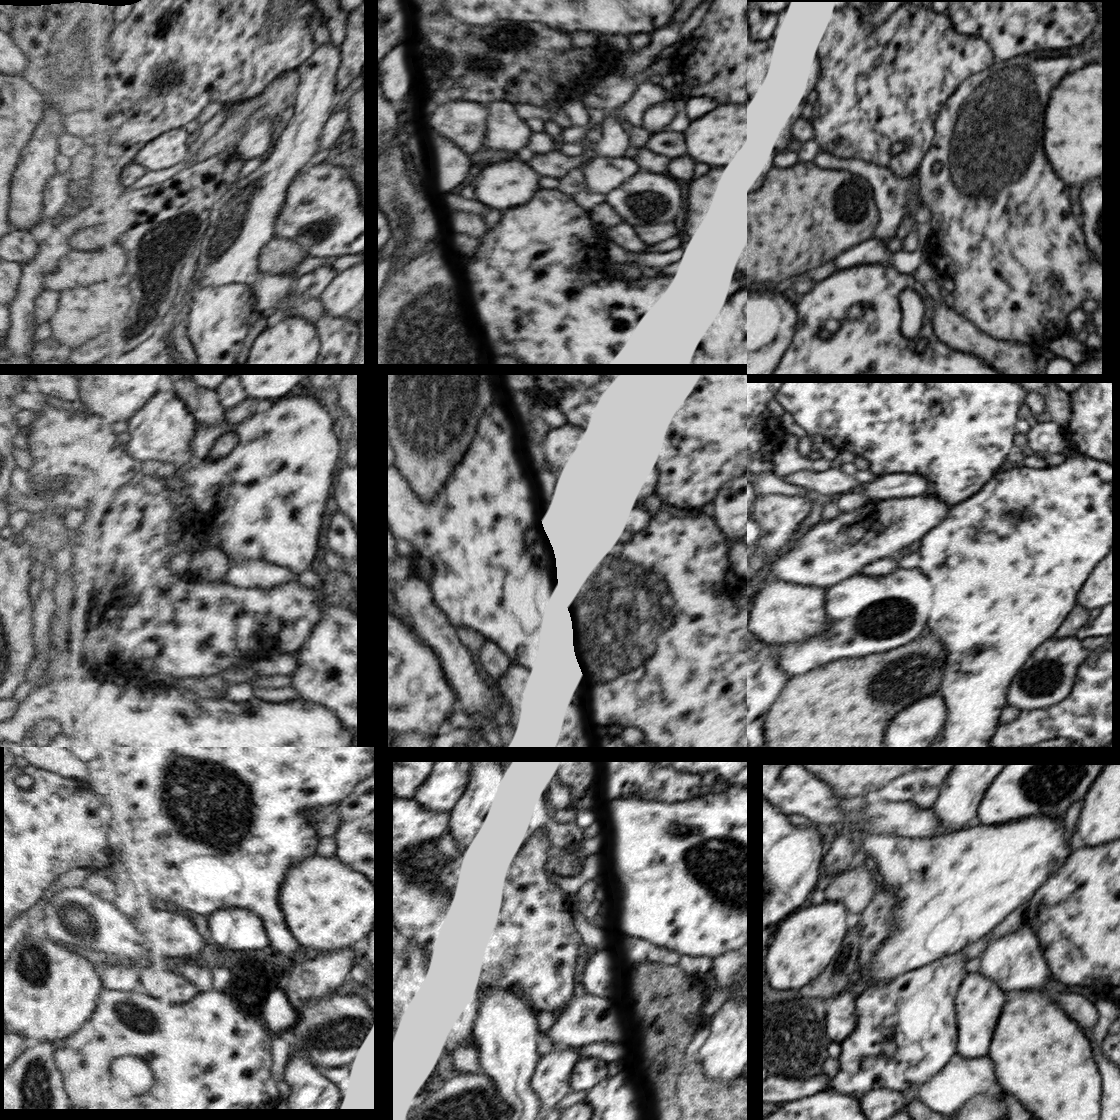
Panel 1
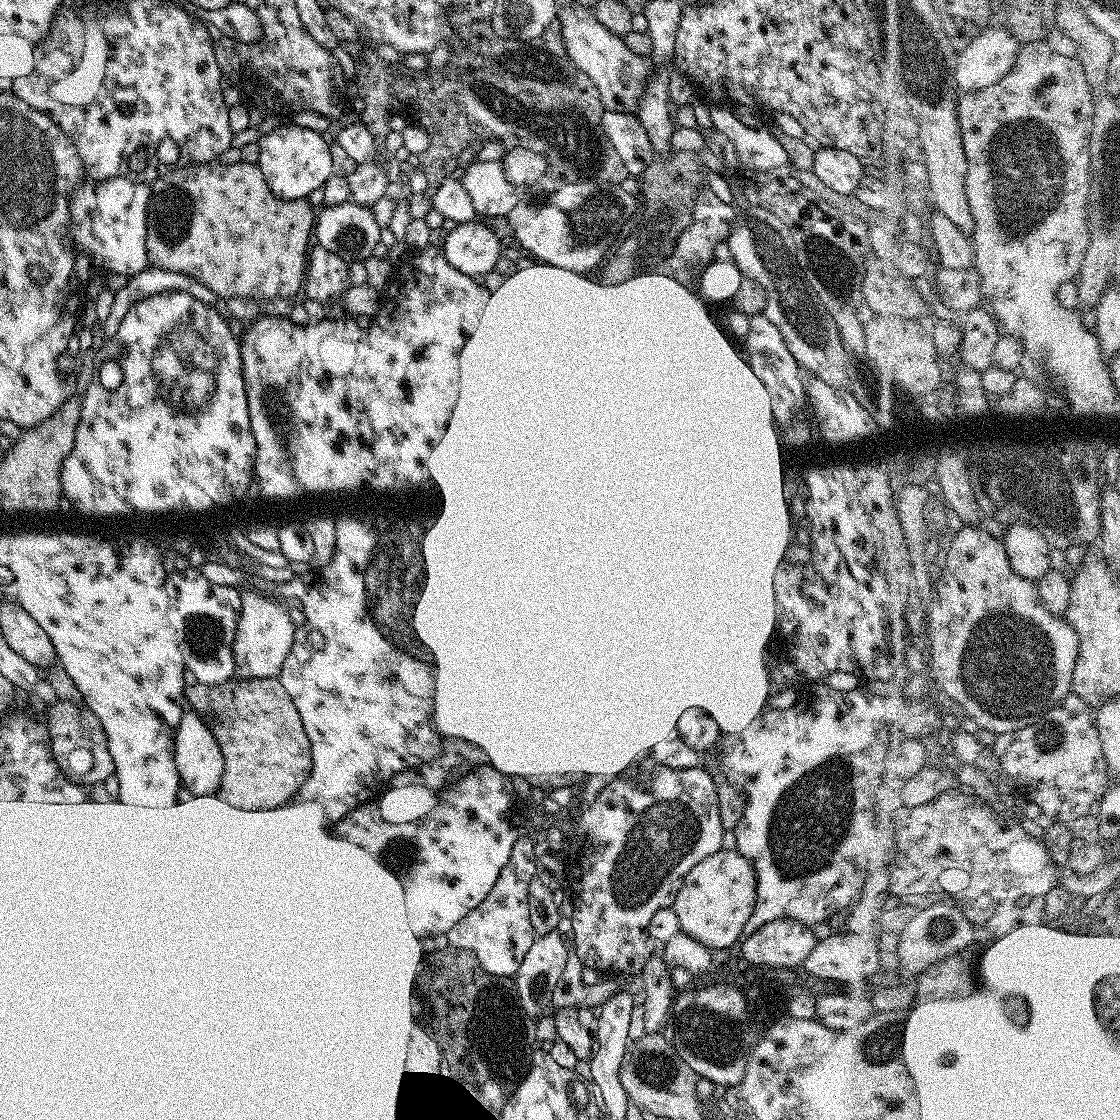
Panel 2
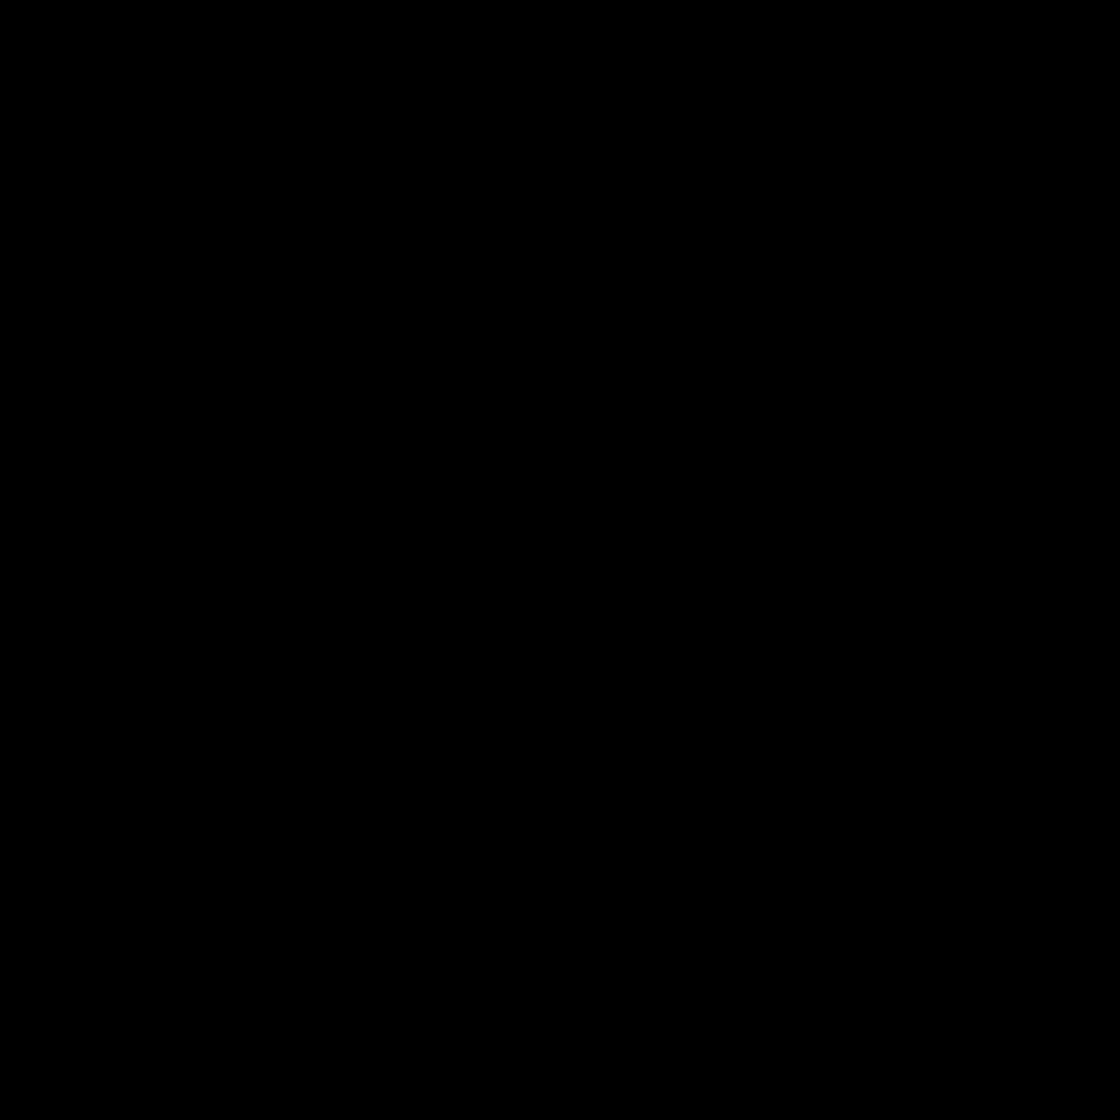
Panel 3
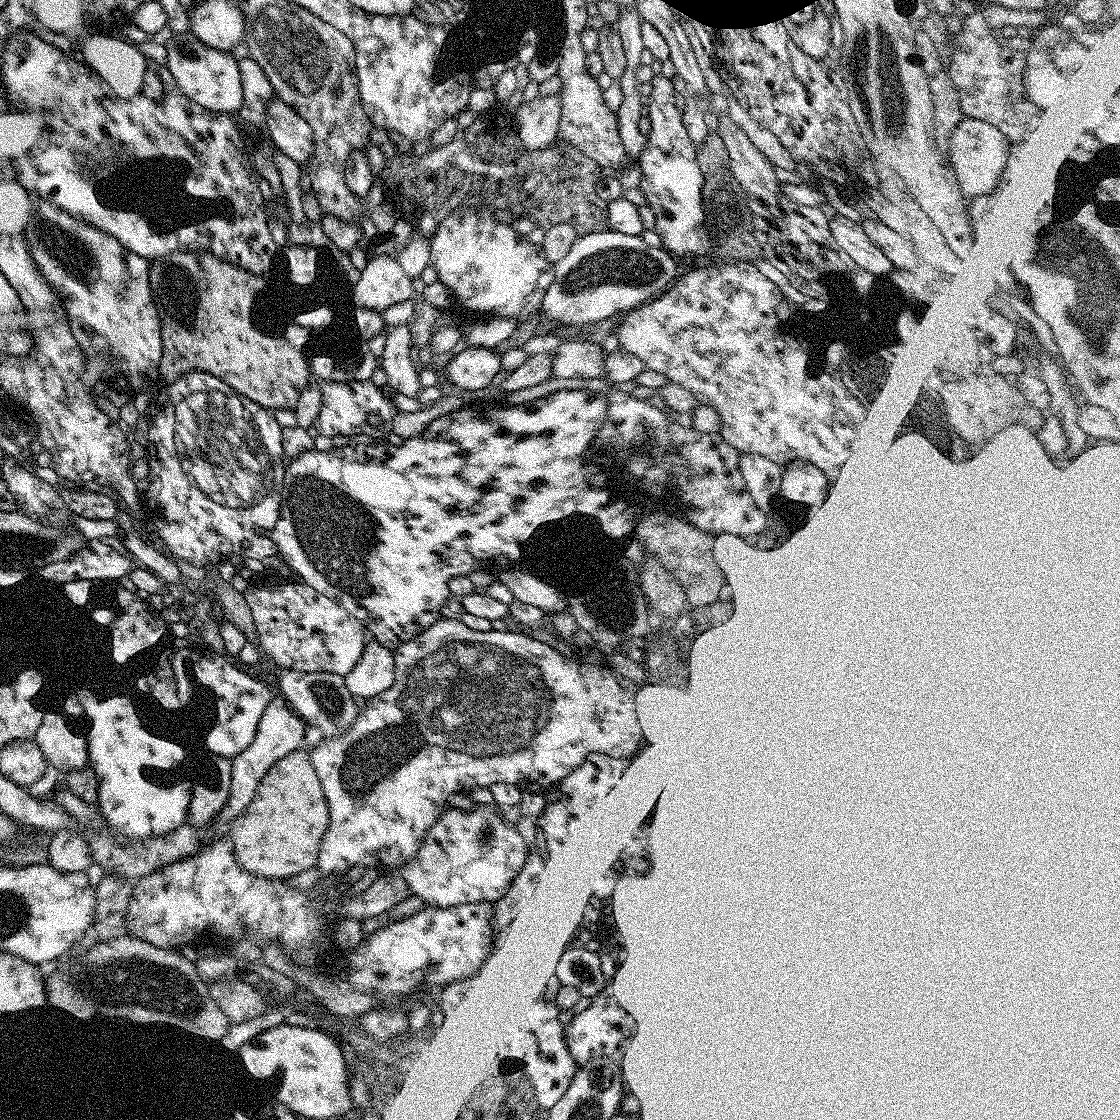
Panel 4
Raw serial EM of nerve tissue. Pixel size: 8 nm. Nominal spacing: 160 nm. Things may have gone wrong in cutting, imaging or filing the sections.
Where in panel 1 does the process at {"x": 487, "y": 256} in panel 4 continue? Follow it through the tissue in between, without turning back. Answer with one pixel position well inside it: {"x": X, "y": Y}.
{"x": 507, "y": 131}

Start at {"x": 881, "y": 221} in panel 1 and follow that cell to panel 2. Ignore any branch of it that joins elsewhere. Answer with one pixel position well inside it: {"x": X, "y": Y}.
{"x": 114, "y": 221}

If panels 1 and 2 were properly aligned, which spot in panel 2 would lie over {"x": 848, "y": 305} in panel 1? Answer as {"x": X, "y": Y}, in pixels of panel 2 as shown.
{"x": 180, "y": 344}

